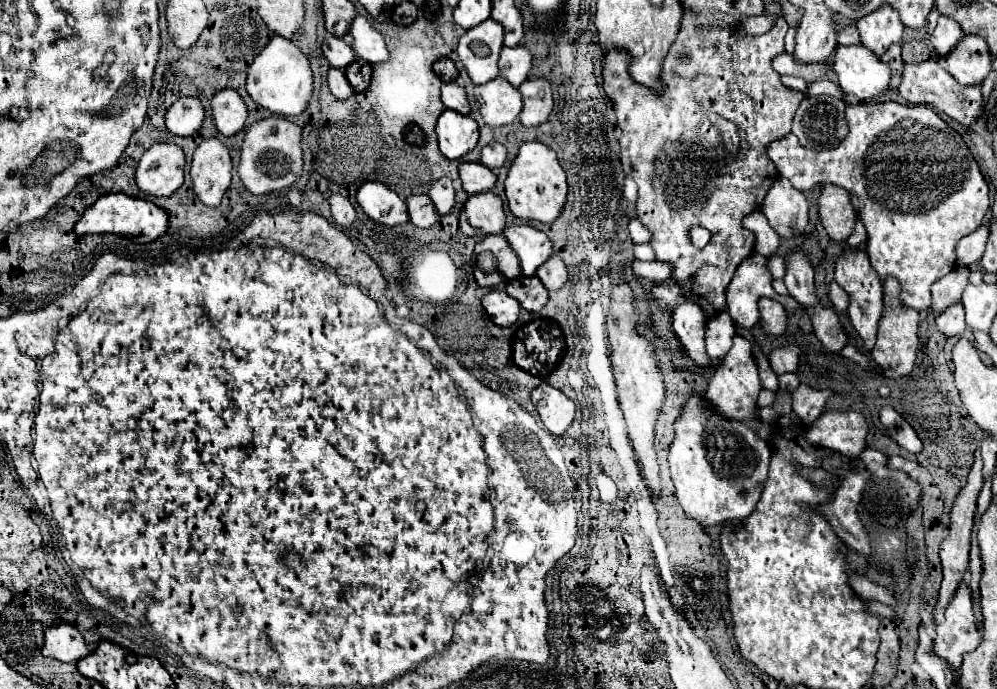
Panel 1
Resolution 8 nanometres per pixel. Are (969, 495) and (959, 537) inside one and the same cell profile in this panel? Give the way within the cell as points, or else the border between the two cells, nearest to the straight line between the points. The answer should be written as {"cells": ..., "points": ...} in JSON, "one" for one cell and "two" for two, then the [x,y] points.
{"cells":"one","points":[[961,516]]}

